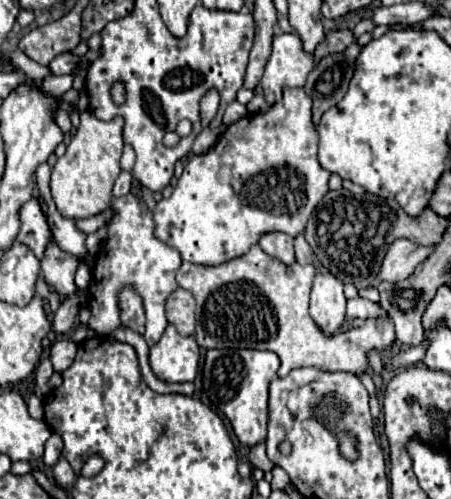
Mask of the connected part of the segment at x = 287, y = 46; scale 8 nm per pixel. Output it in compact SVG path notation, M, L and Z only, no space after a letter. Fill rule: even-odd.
M298 34L274 36L272 54L260 80L266 102L272 106L280 102L284 88L304 86L312 68L314 54L302 50L302 40Z

